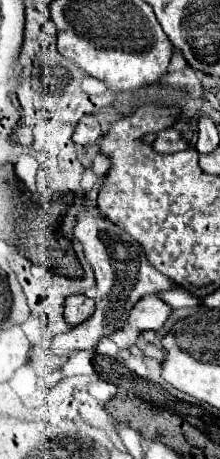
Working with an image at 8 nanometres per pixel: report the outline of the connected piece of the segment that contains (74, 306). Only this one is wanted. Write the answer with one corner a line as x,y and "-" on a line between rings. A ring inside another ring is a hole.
68,295
64,301
64,319
68,325
78,325
94,313
94,301
86,295

